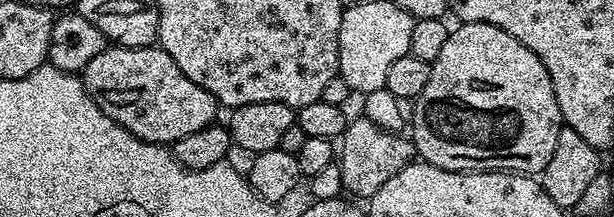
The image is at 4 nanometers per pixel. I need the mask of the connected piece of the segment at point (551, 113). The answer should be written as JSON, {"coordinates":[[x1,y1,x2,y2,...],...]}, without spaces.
{"coordinates":[[460,22,458,26,448,34,445,46,431,64,425,89,413,103,415,116,409,119,409,138,418,158,450,171,514,171,529,176,542,173,565,125,545,65,533,49,521,45,517,37,497,29,497,25]]}

